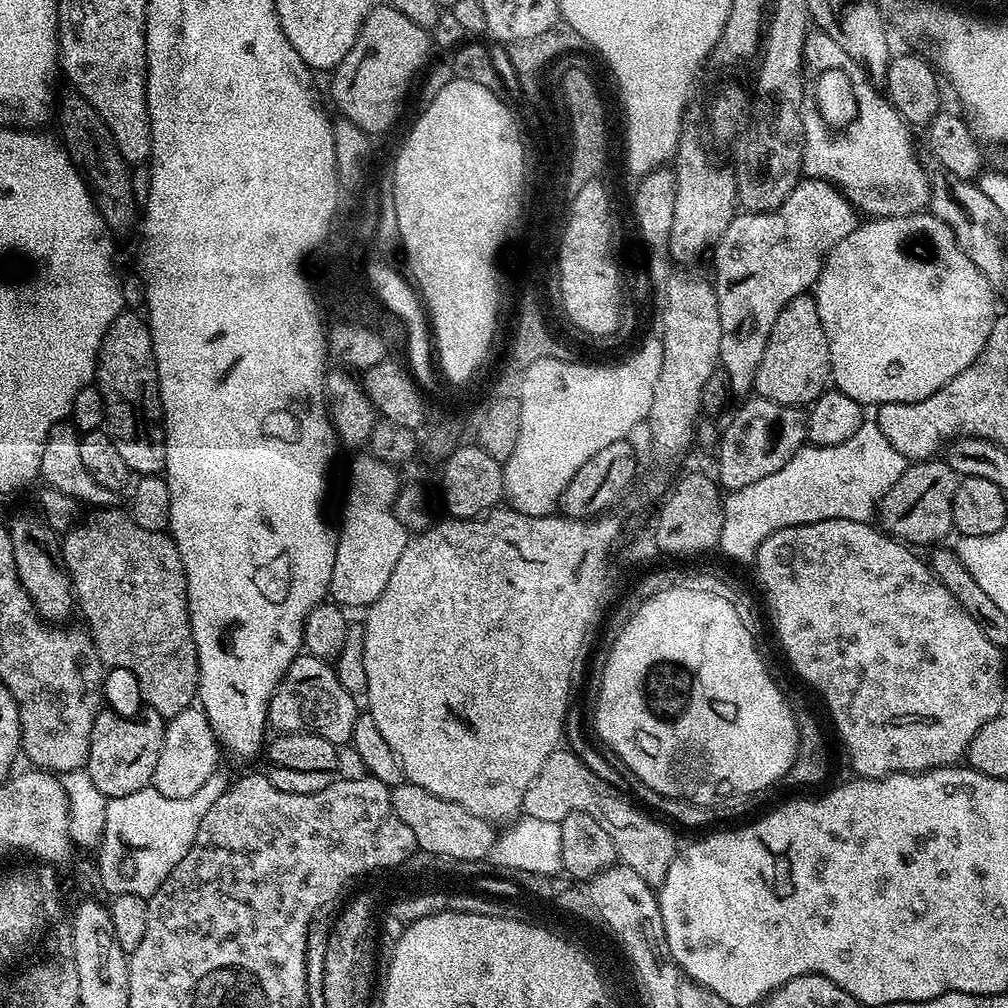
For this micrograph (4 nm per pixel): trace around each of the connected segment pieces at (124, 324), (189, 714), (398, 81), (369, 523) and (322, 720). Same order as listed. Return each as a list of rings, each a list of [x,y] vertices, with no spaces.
[[[125,310],[112,323],[110,330],[106,330],[96,355],[94,386],[102,394],[107,427],[112,439],[116,441],[118,454],[122,454],[126,461],[129,473],[140,476],[163,473],[168,449],[164,441],[164,407],[160,401],[160,379],[156,369],[156,355],[152,349],[152,335],[143,315],[135,316],[131,310]]]
[[[196,706],[182,710],[182,714],[167,721],[162,754],[158,754],[158,766],[154,766],[151,787],[166,798],[187,798],[218,768],[220,756],[222,749],[204,711]]]
[[[387,6],[373,7],[360,27],[354,46],[350,46],[346,58],[342,58],[342,62],[336,65],[331,73],[332,100],[336,103],[337,110],[341,112],[339,115],[366,133],[386,131],[399,118],[404,95],[407,94],[416,71],[428,60],[428,36],[430,36],[429,29],[410,22],[406,14]]]
[[[363,454],[364,456],[356,456],[352,460],[352,469],[348,472],[348,497],[344,500],[344,517],[340,520],[340,528],[338,524],[338,535],[336,537],[336,553],[334,554],[334,574],[330,574],[330,586],[328,587],[328,596],[335,603],[343,606],[345,609],[360,608],[367,609],[368,605],[373,604],[382,594],[382,590],[386,590],[386,582],[390,582],[390,573],[394,570],[394,566],[398,562],[398,557],[402,555],[402,550],[406,550],[410,539],[408,529],[402,526],[402,522],[398,522],[396,517],[396,495],[400,493],[402,481],[395,467],[386,462],[382,462],[379,458],[371,454]]]
[[[301,654],[286,670],[282,682],[274,690],[268,707],[268,722],[277,733],[309,732],[326,738],[337,746],[344,746],[352,739],[358,715],[357,697],[351,696],[338,682],[335,667],[327,660]]]

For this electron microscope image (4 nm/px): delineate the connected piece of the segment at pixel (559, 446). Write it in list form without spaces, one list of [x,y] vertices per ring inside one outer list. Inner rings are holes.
[[[648,343],[643,351],[639,352],[635,360],[623,368],[608,368],[605,364],[582,364],[575,360],[560,361],[558,358],[544,357],[534,362],[529,368],[522,372],[520,377],[520,409],[522,410],[522,426],[518,430],[518,447],[515,454],[510,454],[508,460],[503,461],[504,470],[504,496],[512,511],[521,512],[527,516],[551,516],[557,511],[558,505],[561,503],[566,486],[570,482],[570,478],[574,478],[574,474],[578,474],[578,470],[582,470],[582,466],[594,454],[598,454],[598,450],[602,450],[606,446],[610,446],[610,442],[618,442],[625,439],[625,429],[629,428],[629,424],[637,423],[637,417],[645,412],[646,408],[650,408],[654,402],[654,386],[658,383],[658,373],[662,371],[660,366],[660,350],[655,343]]]

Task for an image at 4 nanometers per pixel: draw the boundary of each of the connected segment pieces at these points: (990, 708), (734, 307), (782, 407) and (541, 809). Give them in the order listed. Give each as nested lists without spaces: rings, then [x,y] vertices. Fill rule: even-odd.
[[[830,518],[822,522],[810,522],[802,526],[790,526],[778,530],[774,534],[770,534],[770,538],[766,538],[766,542],[762,542],[762,546],[756,551],[754,567],[756,567],[756,576],[760,579],[760,584],[764,587],[764,596],[768,599],[768,608],[772,611],[772,624],[776,627],[776,636],[780,639],[780,648],[788,655],[788,660],[792,663],[792,668],[824,699],[824,704],[828,707],[828,712],[832,715],[832,724],[836,727],[836,732],[840,735],[840,740],[844,743],[844,748],[848,751],[848,760],[852,763],[852,768],[857,777],[877,780],[879,776],[889,776],[892,772],[926,772],[929,768],[946,768],[957,763],[956,760],[965,755],[968,751],[968,743],[970,738],[974,738],[974,734],[978,734],[978,730],[982,730],[982,726],[986,726],[986,722],[993,720],[995,716],[1001,715],[1004,704],[1004,660],[1001,649],[994,646],[994,642],[990,642],[990,638],[986,638],[986,634],[982,634],[982,630],[978,626],[978,622],[974,622],[974,618],[970,618],[970,614],[966,614],[966,610],[962,610],[962,606],[958,606],[958,598],[954,598],[954,594],[950,594],[950,590],[946,590],[946,586],[942,586],[942,582],[936,577],[935,572],[927,563],[924,564],[915,556],[913,549],[909,545],[893,540],[887,532],[879,527],[873,526],[868,522],[854,522],[846,518]]]
[[[815,178],[801,179],[800,183],[790,190],[786,202],[773,212],[745,212],[733,216],[730,226],[721,234],[721,242],[714,247],[716,254],[716,289],[715,304],[718,306],[718,318],[722,322],[722,338],[720,339],[719,367],[727,372],[732,383],[731,391],[753,391],[758,374],[758,366],[762,362],[762,354],[766,354],[766,342],[770,338],[770,330],[774,330],[774,322],[778,322],[778,314],[794,298],[805,295],[815,285],[824,260],[858,226],[857,209],[853,208],[848,197],[827,180]]]
[[[748,399],[752,400],[746,401],[733,414],[728,425],[723,425],[720,446],[714,456],[715,475],[719,487],[724,490],[750,486],[750,482],[758,482],[758,478],[767,478],[774,470],[782,470],[806,444],[806,416],[799,407],[773,400]]]
[[[570,750],[554,751],[546,762],[542,762],[538,778],[534,778],[526,790],[522,812],[524,816],[542,818],[555,824],[564,819],[565,812],[590,814],[590,818],[594,818],[594,822],[598,822],[598,826],[610,834],[619,863],[634,870],[634,874],[638,874],[638,878],[642,878],[654,890],[664,883],[670,862],[678,851],[678,843],[672,837],[673,829],[667,823],[653,818],[631,799],[619,795],[615,788],[606,786],[606,782],[602,782],[602,778],[596,777],[591,770],[586,770],[586,766],[582,766],[582,762]]]

